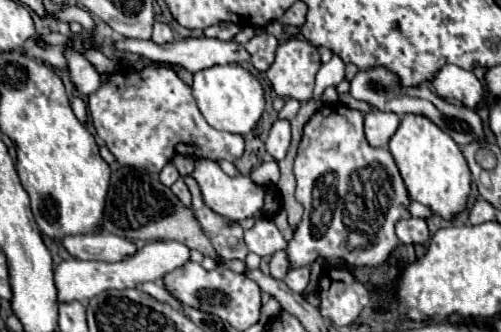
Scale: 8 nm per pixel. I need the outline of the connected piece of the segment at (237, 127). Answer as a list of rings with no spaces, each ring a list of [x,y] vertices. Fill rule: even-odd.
[[[215,65],[195,73],[193,97],[201,115],[211,127],[239,135],[249,133],[265,111],[265,97],[259,79],[241,65]]]

